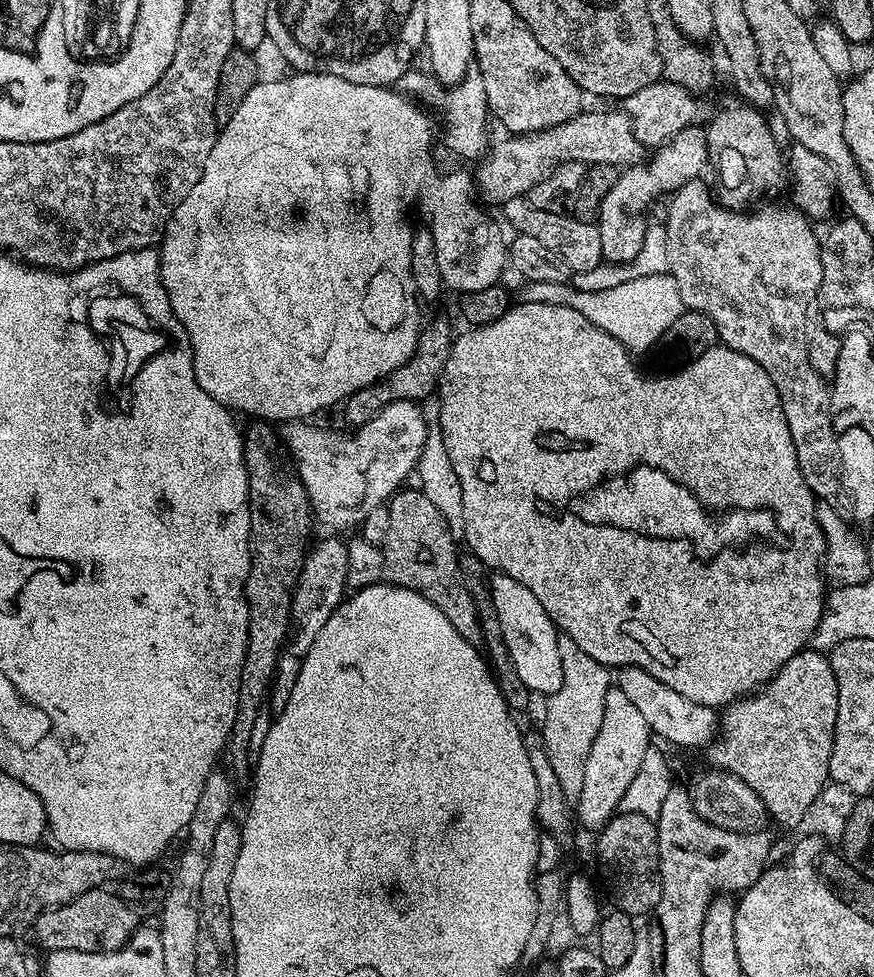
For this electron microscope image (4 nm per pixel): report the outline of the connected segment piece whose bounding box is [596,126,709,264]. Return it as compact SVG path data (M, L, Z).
M698 126L687 128L680 131L670 141L661 144L659 148L653 151L646 161L639 164L629 165L625 167L619 178L614 182L614 187L608 194L603 196L602 206L596 219L597 228L599 230L599 237L602 243L602 252L604 260L607 263L626 264L634 260L635 255L642 250L643 239L646 236L646 230L649 223L647 219L644 220L644 212L648 206L660 195L669 195L675 192L683 185L688 184L694 179L699 179L704 173L703 170L709 163L709 154L706 142L705 131Z

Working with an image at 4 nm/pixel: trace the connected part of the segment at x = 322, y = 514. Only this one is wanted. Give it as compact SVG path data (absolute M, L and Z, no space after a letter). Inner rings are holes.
M399 400L398 402L390 402L390 406L386 406L378 414L374 414L374 418L370 418L370 422L359 425L355 429L356 432L353 436L347 436L344 432L331 432L328 428L319 428L318 425L312 424L316 422L288 422L283 425L282 428L282 444L286 449L287 455L288 452L292 455L292 460L296 463L296 468L294 467L295 475L302 481L304 484L304 489L308 495L308 501L312 504L312 514L314 517L314 524L317 529L320 528L325 537L332 538L337 534L344 534L340 532L348 532L351 528L354 530L359 529L364 519L372 510L377 509L387 505L388 501L396 495L397 492L401 491L404 479L409 475L410 477L416 471L416 463L420 460L420 455L422 454L422 446L426 446L426 438L428 437L428 421L424 418L423 407L417 401L414 400Z

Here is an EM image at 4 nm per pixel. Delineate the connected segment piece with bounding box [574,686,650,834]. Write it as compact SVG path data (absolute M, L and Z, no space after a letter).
M613 686L606 694L606 710L602 714L602 730L598 730L598 738L594 738L594 746L590 746L590 758L586 758L586 779L582 785L580 799L575 801L574 816L584 828L589 828L592 834L599 833L601 828L607 826L608 821L617 815L624 793L630 787L630 782L638 772L650 745L650 733L646 718L622 694L622 690Z

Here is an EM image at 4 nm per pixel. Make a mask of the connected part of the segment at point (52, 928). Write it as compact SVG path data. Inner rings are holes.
M107 887L95 888L62 906L46 909L32 924L30 935L48 952L117 952L136 933L138 912L115 891L108 891Z

